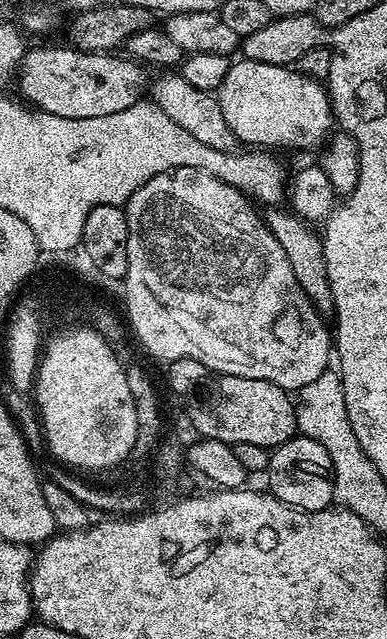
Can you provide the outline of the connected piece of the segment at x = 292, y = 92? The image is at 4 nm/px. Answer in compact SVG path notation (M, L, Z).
M236 60L219 85L217 96L225 123L247 147L311 149L326 139L331 125L333 129L331 99L326 88L295 67Z

